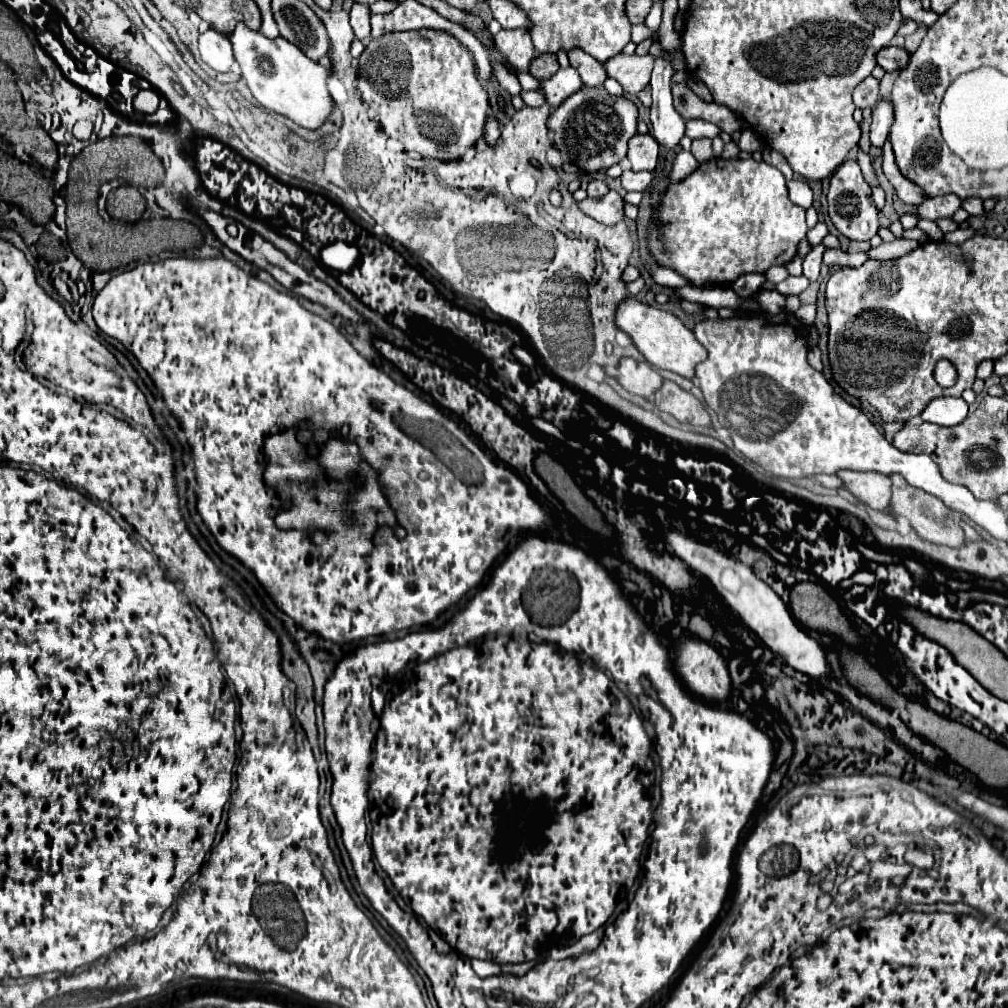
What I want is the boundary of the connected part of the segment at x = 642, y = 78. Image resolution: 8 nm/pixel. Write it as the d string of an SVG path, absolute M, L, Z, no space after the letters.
M616 55L610 61L604 63L608 77L616 79L624 91L632 97L636 97L640 91L644 91L650 83L652 73L652 61L650 55L638 57L638 55Z

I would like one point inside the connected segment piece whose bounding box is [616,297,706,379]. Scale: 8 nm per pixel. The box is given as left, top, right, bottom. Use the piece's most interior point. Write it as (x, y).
(667, 343)

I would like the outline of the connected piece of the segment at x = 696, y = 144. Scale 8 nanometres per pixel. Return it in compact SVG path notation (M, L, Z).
M694 139L692 141L692 155L702 163L714 157L712 153L712 139Z

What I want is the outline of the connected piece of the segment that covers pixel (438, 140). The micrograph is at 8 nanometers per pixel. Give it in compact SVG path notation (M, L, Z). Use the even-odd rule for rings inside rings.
M394 31L380 39L372 39L360 55L358 79L362 101L374 111L378 111L384 133L400 141L408 153L416 153L424 159L454 161L460 159L468 147L474 147L476 141L484 135L484 121L490 111L486 89L478 81L474 55L448 31Z

